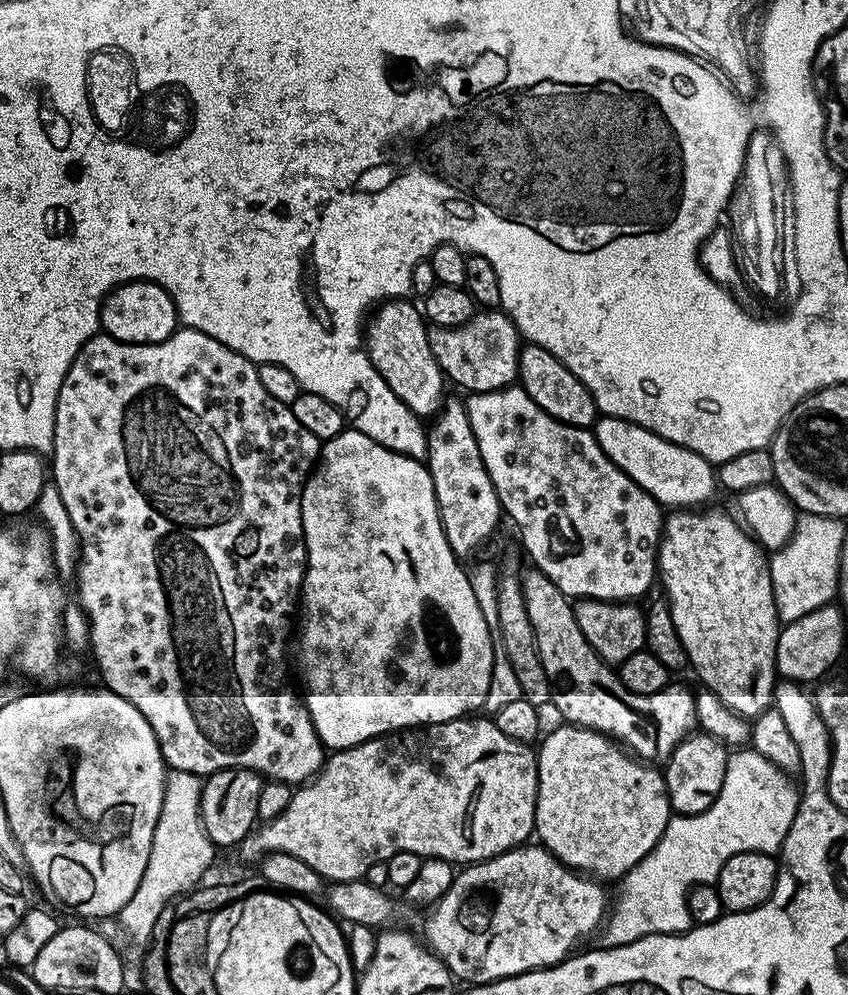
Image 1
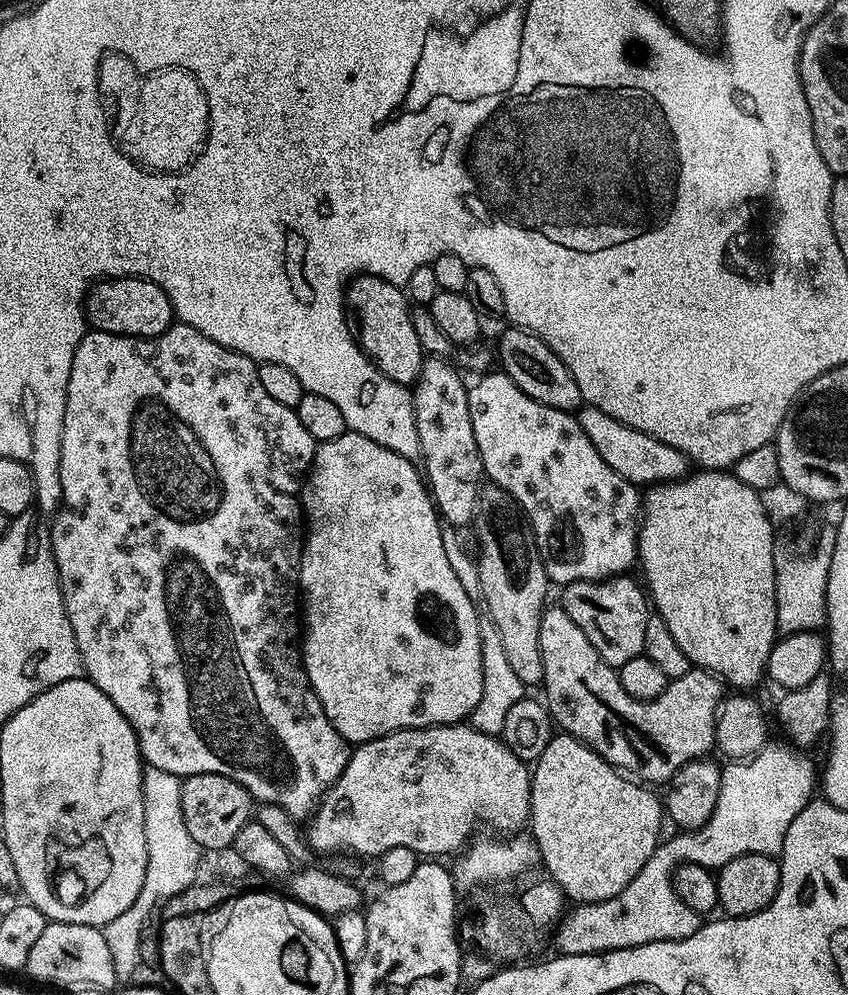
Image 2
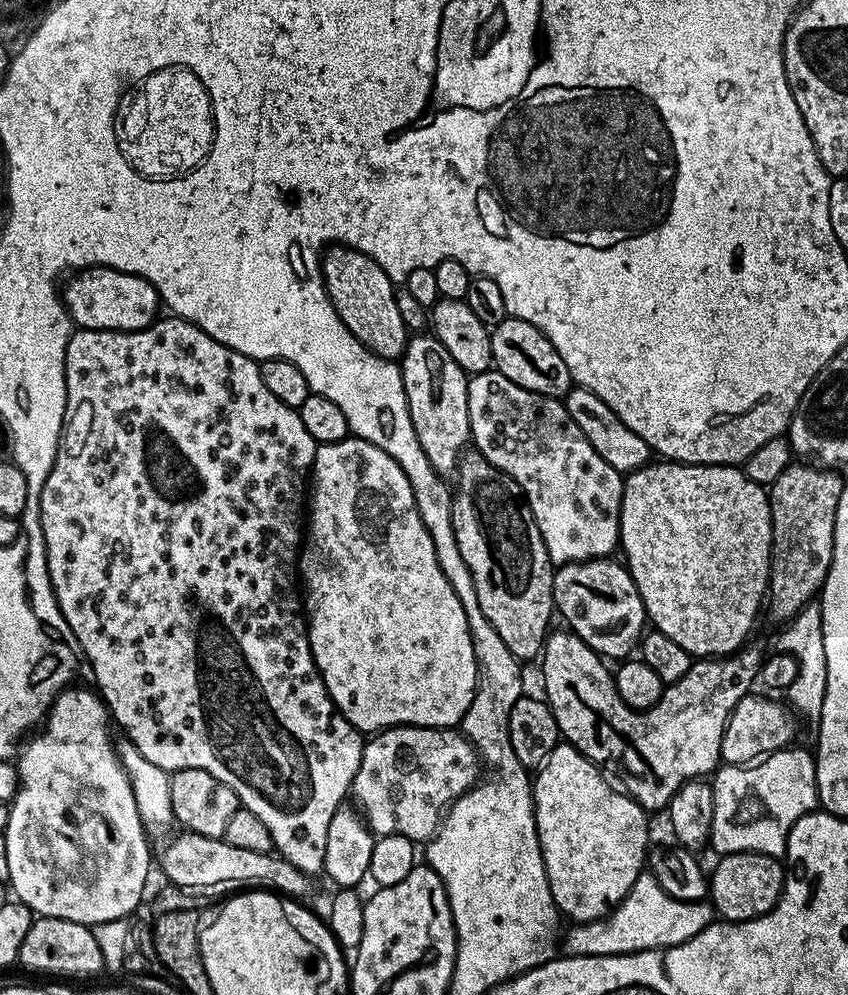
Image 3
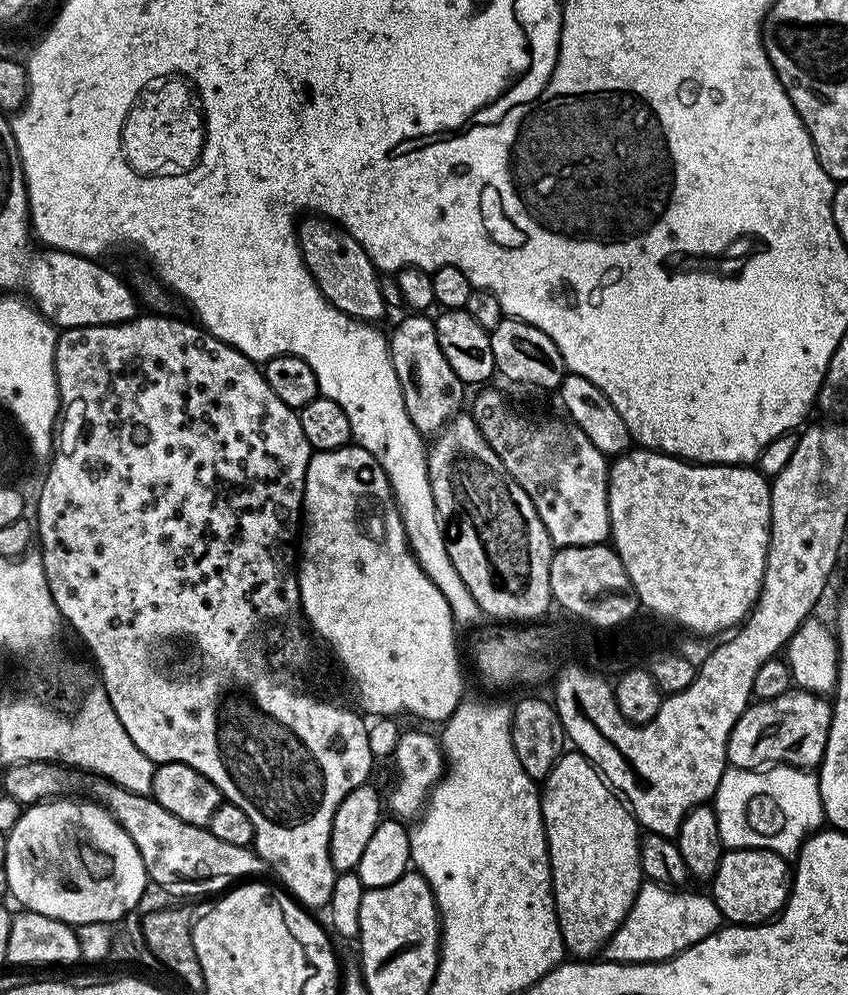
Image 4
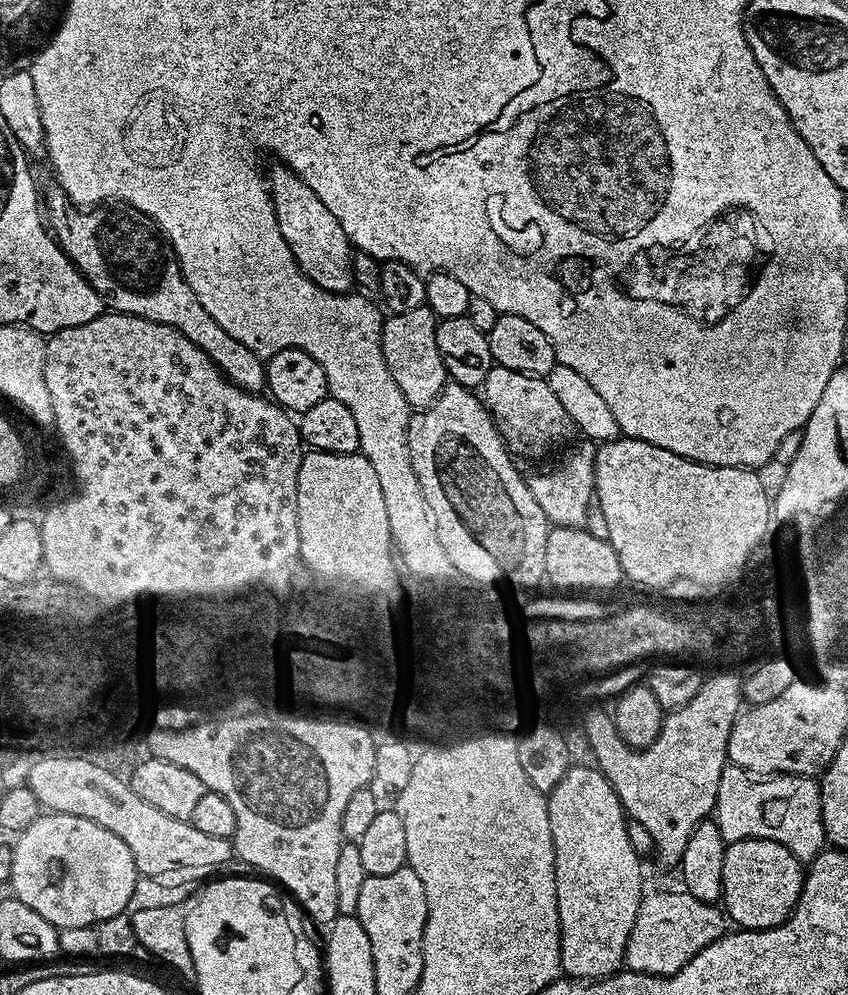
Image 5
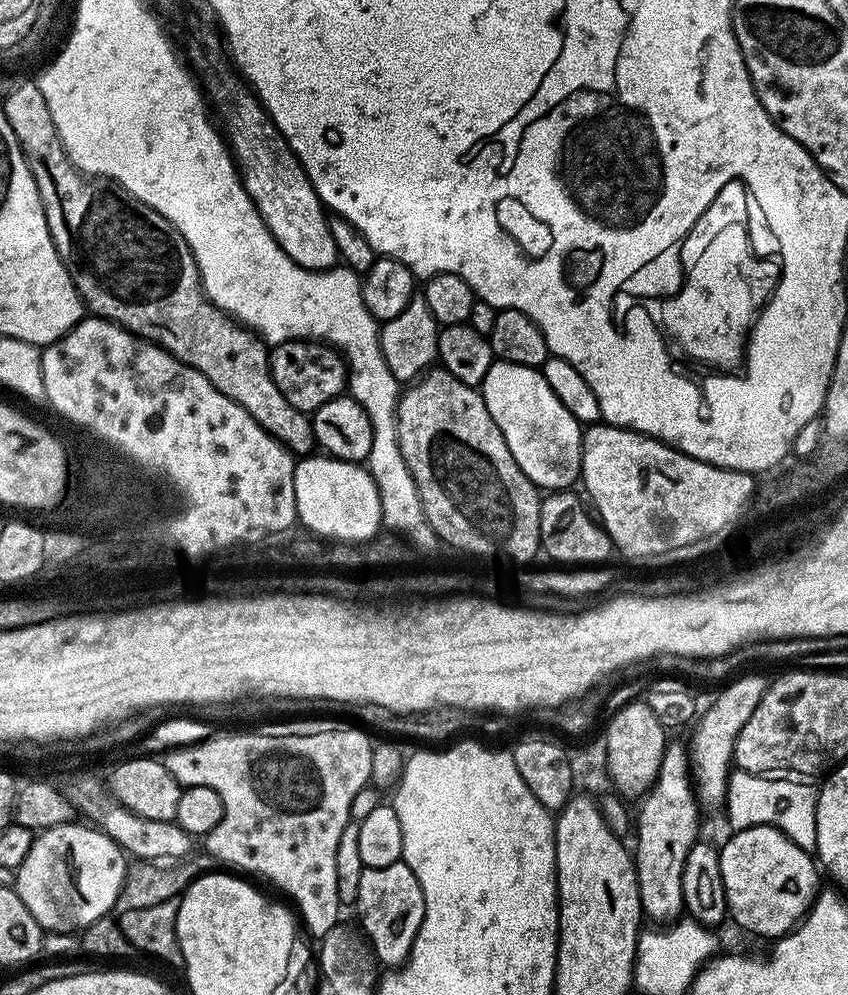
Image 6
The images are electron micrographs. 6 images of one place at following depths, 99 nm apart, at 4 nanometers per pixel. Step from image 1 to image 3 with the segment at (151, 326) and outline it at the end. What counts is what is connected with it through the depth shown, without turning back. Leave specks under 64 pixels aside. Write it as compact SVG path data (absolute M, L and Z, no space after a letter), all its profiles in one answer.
M82 268L68 282L68 285L63 285L62 299L77 329L137 332L156 323L156 311L162 308L160 294L150 281L116 268Z

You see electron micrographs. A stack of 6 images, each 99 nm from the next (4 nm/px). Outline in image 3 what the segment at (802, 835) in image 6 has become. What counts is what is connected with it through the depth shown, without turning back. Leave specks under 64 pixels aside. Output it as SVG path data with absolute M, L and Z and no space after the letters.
M789 746L771 752L751 766L721 766L710 783L714 790L714 822L710 848L716 854L761 852L783 857L788 835L798 822L817 807L816 762L811 751Z

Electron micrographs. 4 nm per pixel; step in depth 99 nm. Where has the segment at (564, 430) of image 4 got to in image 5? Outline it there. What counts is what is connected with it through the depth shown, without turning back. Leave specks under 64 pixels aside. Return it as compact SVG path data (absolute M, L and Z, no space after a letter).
M587 438L579 442L581 444L573 443L568 449L573 448L549 472L536 472L533 476L527 477L530 494L534 494L534 502L542 506L542 514L546 514L549 525L578 528L585 523L588 511L591 508L593 511L596 495L594 462L597 445Z

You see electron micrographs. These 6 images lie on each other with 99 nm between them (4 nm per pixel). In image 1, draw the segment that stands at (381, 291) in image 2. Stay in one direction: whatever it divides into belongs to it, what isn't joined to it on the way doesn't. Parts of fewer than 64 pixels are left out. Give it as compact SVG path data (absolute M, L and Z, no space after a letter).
M408 298L386 300L371 313L366 324L366 351L386 386L394 390L404 405L418 417L432 418L446 399L446 377L430 350L429 325L421 309L410 301Z

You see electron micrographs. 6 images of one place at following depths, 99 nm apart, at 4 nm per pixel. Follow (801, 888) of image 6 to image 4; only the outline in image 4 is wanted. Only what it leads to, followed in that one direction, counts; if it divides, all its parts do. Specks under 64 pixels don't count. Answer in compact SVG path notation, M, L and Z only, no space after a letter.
M734 848L725 851L718 870L710 881L710 887L711 903L718 906L721 917L729 925L762 924L773 919L788 900L788 894L792 890L792 872L789 861L768 848Z

